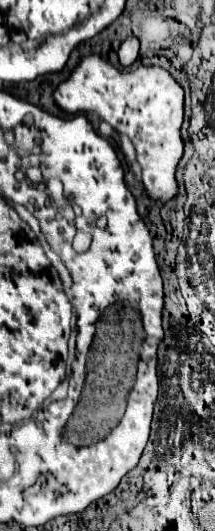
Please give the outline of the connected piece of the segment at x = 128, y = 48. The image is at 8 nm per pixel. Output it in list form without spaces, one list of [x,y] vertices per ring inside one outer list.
[[[131,36],[127,38],[121,48],[119,48],[119,60],[123,66],[131,66],[135,60],[137,60],[137,54],[139,54],[139,38]]]

